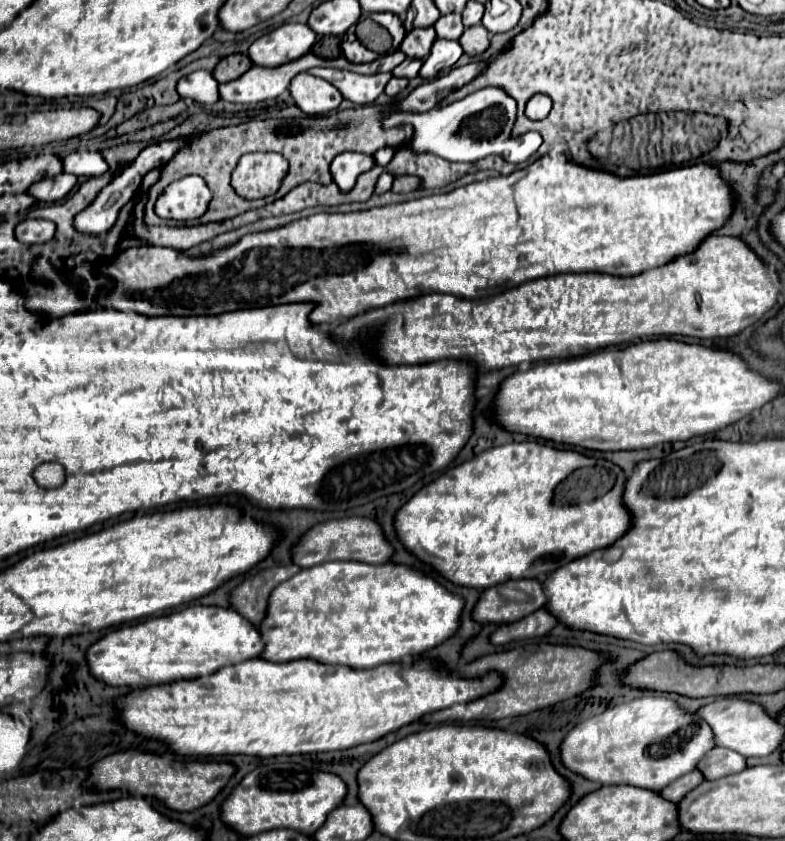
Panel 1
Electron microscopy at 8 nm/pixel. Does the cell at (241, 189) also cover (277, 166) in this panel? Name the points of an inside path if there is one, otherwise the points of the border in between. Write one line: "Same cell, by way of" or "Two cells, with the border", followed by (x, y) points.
Same cell, by way of (242, 188)

